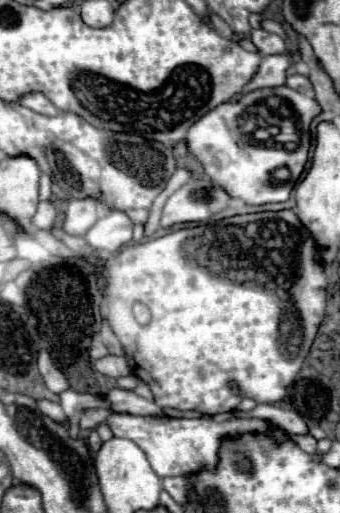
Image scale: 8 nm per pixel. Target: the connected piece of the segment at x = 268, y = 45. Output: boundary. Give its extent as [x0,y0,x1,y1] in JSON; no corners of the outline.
[249,28,285,56]

